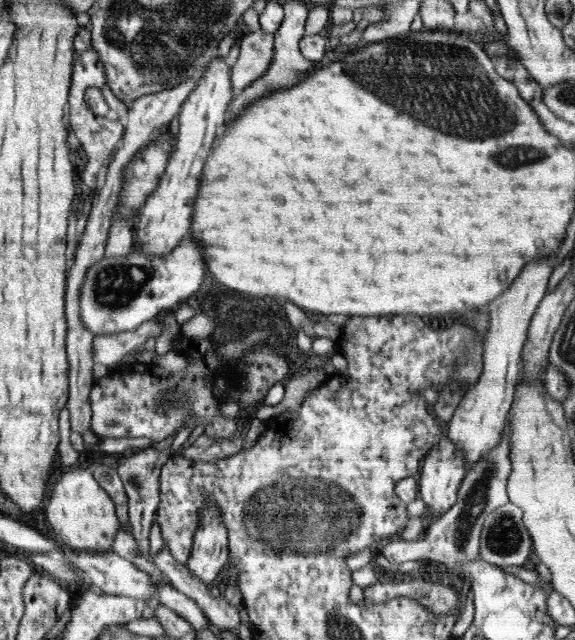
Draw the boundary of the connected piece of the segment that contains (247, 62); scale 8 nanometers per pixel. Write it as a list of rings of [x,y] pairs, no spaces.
[[[259,29],[244,32],[240,40],[240,54],[230,70],[230,81],[234,88],[246,89],[266,74],[274,58],[274,33]]]

